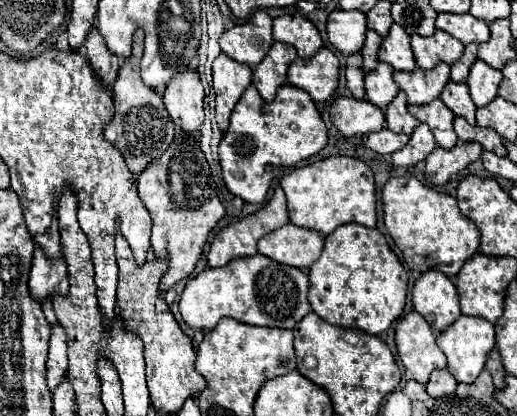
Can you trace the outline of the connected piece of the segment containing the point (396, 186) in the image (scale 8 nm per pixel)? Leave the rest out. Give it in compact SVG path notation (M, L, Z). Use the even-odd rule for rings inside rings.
M391 178L383 188L385 226L407 266L417 272L439 270L445 276L455 276L463 262L479 252L477 226L459 212L457 200L449 194L423 186L417 178Z

